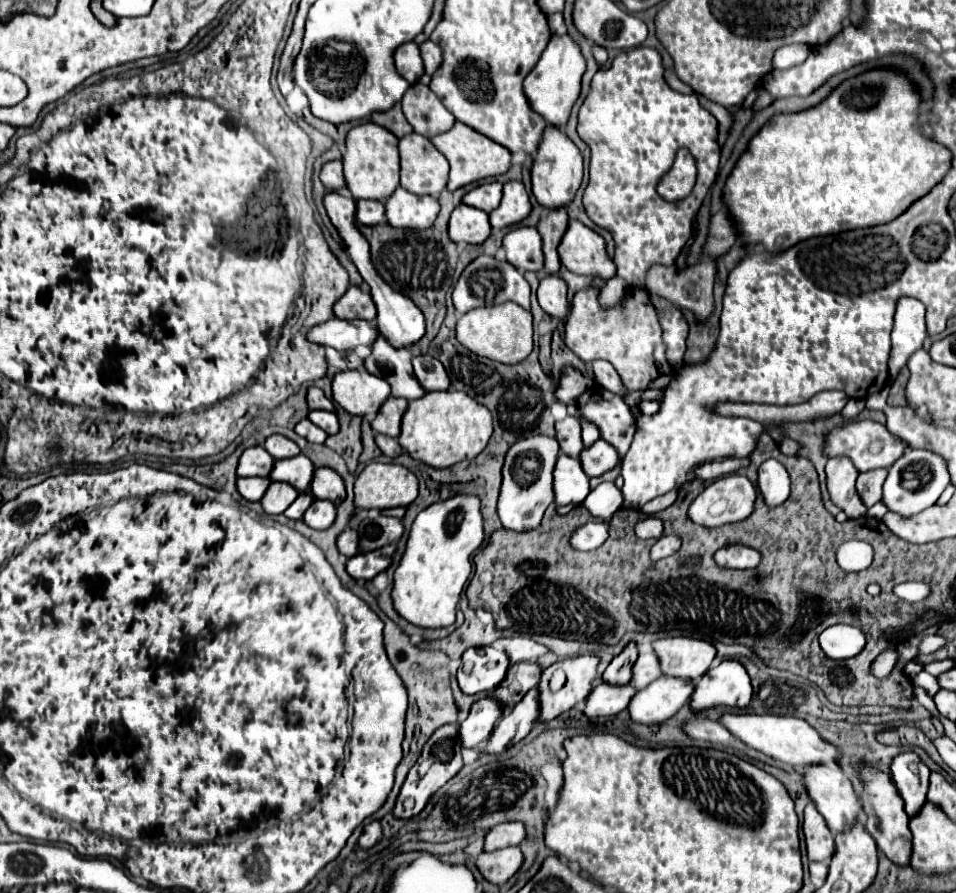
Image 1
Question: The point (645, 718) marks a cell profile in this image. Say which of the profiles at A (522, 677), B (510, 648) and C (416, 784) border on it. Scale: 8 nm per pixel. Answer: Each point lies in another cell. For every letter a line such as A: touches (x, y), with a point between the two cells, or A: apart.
A: apart
B: apart
C: apart

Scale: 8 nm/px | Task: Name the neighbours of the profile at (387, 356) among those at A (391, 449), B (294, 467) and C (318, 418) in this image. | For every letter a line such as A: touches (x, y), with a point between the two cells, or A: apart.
A: apart
B: apart
C: apart

